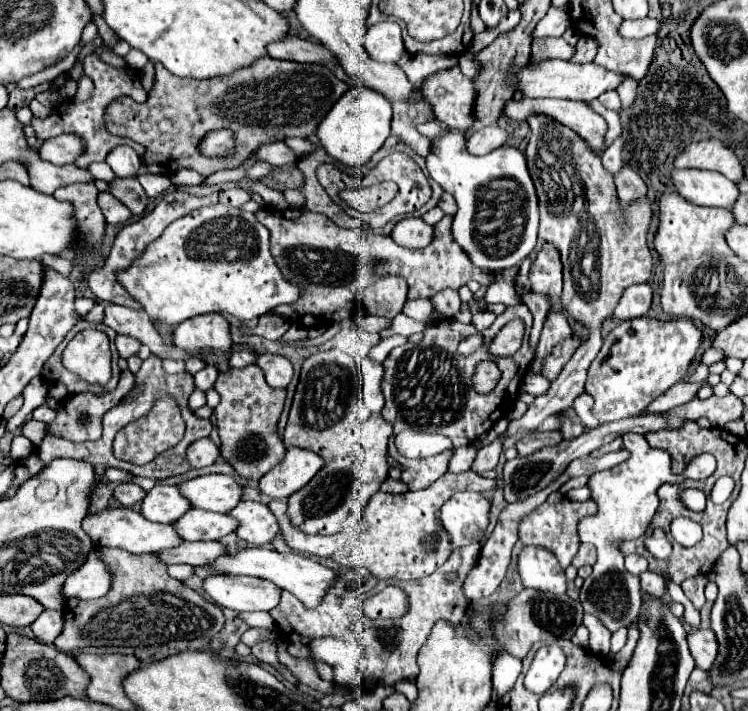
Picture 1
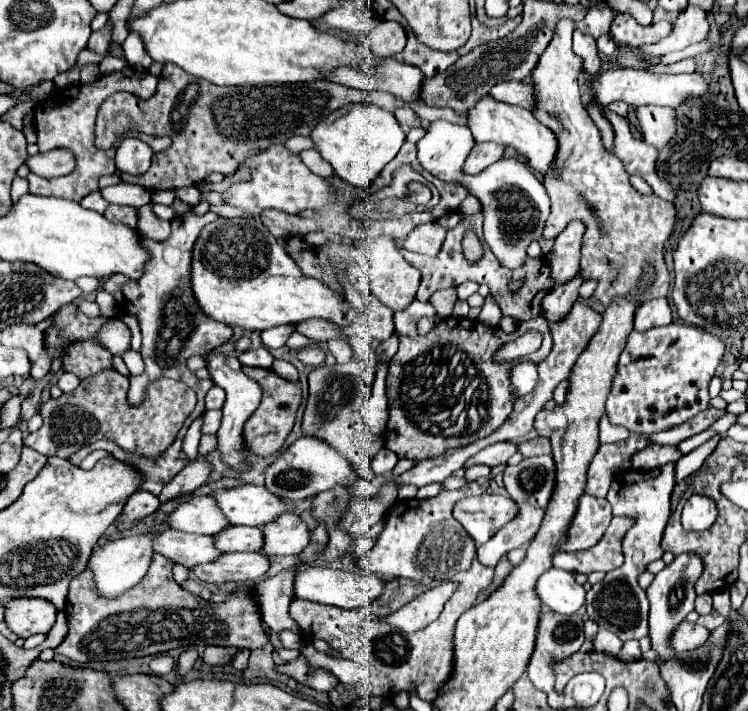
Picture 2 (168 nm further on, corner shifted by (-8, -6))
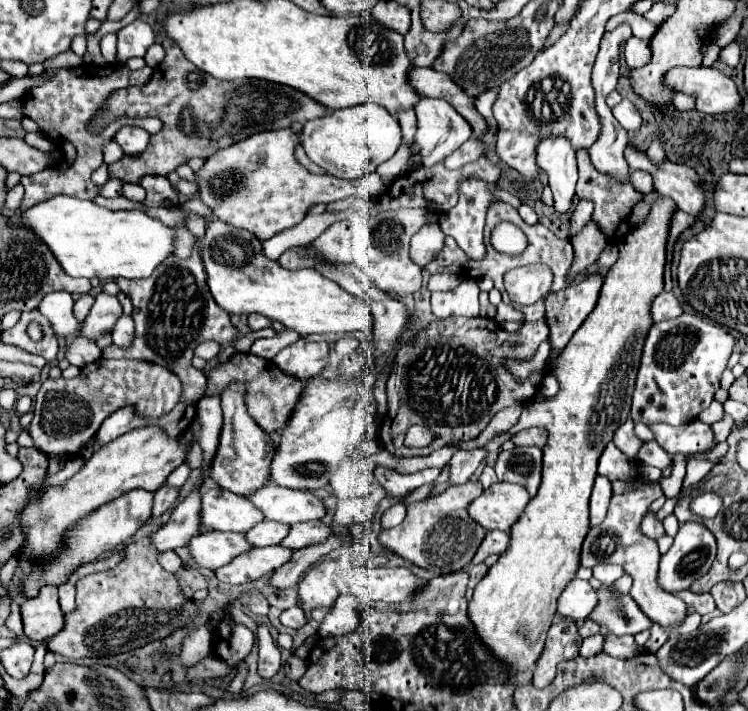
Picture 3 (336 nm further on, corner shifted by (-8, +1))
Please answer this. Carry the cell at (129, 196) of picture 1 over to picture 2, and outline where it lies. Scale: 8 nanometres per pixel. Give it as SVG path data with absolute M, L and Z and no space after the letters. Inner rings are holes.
M152 202L138 208L138 232L142 232L144 236L152 238L152 240L164 240L170 232L170 224L160 220L154 212L152 212Z

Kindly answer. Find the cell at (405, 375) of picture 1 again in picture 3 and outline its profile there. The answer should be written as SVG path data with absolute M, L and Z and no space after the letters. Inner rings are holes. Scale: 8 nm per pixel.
M450 317L434 321L396 353L390 379L386 383L388 415L380 427L380 441L384 449L402 459L424 457L450 441L476 439L500 409L530 403L540 391L548 369L534 371L526 381L518 381L504 367L504 359L528 361L534 357L540 341L544 339L548 339L546 321L524 323L516 333L504 331L496 325L496 321L486 317ZM512 341L520 341L520 345L516 349L508 349ZM418 423L430 427L438 439L424 449L408 449L402 443L404 435Z

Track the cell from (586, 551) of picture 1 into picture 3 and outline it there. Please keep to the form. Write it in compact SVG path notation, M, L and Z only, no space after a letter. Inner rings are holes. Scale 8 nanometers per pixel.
M640 467L636 469L636 479L638 483L642 483L642 487L638 489L630 489L628 493L622 493L622 495L614 495L612 497L612 503L610 503L610 509L608 509L608 515L606 519L592 527L584 539L584 547L582 547L582 565L584 567L594 567L596 563L604 561L604 563L618 563L624 567L624 571L634 579L634 585L632 585L632 599L638 603L638 607L658 625L664 625L664 627L672 627L676 629L686 613L688 613L688 607L684 601L680 601L678 597L666 593L660 589L658 585L658 563L660 563L660 551L658 551L658 545L654 539L646 537L642 531L640 531L640 523L648 511L648 505L662 497L662 489L660 485L654 485L650 481L646 481L644 477L640 477Z

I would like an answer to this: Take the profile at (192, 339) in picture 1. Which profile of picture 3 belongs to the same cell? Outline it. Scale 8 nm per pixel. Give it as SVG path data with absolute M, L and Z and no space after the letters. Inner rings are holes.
M230 385L222 393L222 411L224 411L224 429L220 435L220 447L216 451L216 461L212 461L210 479L230 493L248 497L262 489L270 481L270 463L276 453L276 447L270 435L256 425L256 421L246 413L244 405L244 385Z

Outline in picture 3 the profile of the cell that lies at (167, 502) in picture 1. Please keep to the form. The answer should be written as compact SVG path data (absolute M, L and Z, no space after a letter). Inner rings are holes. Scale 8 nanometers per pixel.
M208 489L202 495L202 525L214 531L250 531L252 525L264 521L264 515L244 497L224 493L224 489Z

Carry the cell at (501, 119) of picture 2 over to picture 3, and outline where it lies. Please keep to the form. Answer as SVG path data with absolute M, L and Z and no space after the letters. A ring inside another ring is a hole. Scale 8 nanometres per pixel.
M564 137L540 141L538 149L538 161L542 171L548 173L548 185L554 195L554 209L560 215L570 217L572 213L572 201L574 201L574 189L578 179L576 169L576 153L572 153L572 145L564 141Z

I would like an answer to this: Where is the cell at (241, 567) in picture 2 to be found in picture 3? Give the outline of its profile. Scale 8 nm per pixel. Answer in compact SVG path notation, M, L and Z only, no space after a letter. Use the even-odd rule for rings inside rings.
M282 545L276 547L260 547L252 549L236 559L232 559L228 565L220 567L216 571L216 577L224 583L250 583L264 575L274 573L280 565L288 563L292 559L292 549L286 549Z

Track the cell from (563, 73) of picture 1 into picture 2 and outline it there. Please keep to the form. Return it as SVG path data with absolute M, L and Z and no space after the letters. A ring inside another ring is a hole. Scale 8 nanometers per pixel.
M616 68L616 70L604 70L592 76L590 80L592 96L598 104L610 104L616 100L622 100L632 106L640 104L656 104L656 106L670 106L676 108L688 98L698 98L706 92L706 80L700 74L650 74L646 70L634 70L634 68Z

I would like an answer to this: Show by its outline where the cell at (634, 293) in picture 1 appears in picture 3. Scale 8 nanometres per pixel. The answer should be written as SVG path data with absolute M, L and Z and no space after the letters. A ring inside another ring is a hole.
M662 291L652 303L652 319L664 321L664 319L674 319L678 315L682 315L682 305L678 303L676 295L672 291Z

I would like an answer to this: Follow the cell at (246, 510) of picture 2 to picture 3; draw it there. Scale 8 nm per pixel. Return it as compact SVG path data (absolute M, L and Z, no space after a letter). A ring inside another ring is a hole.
M268 483L248 499L264 513L266 519L288 525L322 519L326 515L322 499L304 489L280 489L278 485Z

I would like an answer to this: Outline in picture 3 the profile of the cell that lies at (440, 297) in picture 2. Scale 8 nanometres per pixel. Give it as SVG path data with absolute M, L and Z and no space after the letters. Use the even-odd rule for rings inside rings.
M436 273L430 277L428 289L430 291L448 291L448 289L454 289L458 283L460 283L460 277L452 275L452 273Z

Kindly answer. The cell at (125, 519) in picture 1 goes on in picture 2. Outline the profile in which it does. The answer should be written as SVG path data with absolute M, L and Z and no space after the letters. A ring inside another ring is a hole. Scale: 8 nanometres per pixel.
M178 530L154 532L152 548L154 548L154 552L158 552L186 568L192 568L192 564L216 560L216 556L222 554L222 552L216 552L210 536L186 534L186 532L178 532Z

